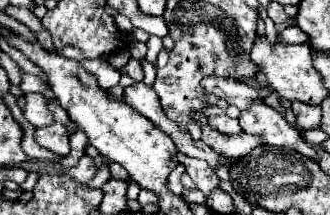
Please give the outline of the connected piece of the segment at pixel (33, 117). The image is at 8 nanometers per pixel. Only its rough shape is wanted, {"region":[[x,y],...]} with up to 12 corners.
{"region":[[26,93],[22,113],[32,127],[46,127],[54,117],[40,93]]}

